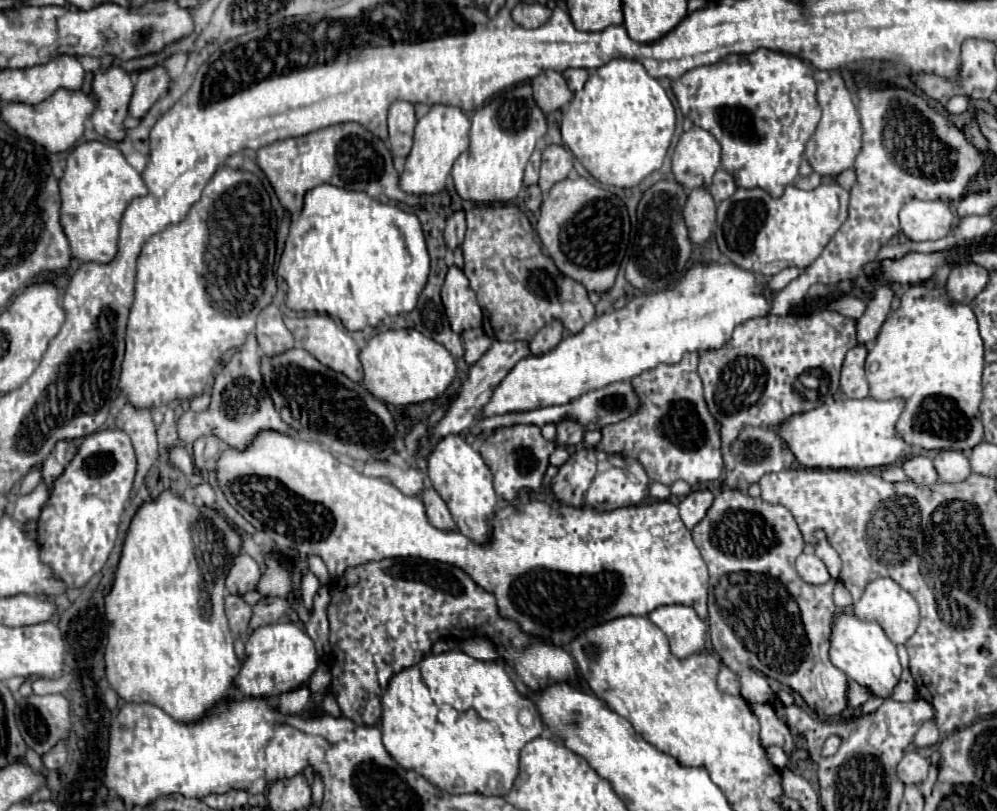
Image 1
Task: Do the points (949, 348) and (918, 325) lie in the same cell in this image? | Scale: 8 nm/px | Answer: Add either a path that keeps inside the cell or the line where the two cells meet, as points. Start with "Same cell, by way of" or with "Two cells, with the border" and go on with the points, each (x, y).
Same cell, by way of (944, 339)

